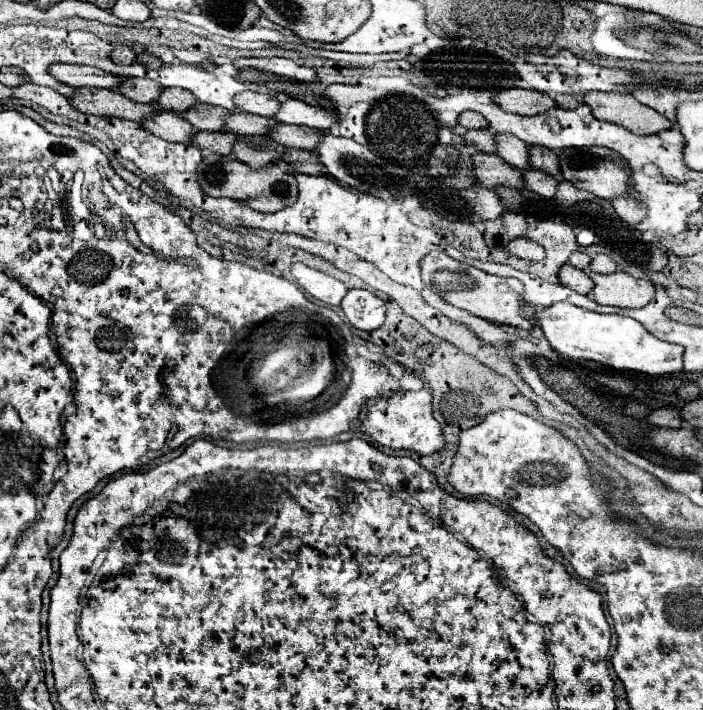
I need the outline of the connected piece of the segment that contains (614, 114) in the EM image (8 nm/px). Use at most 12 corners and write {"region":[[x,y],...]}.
{"region":[[588,91],[584,103],[600,121],[636,135],[670,129],[658,111],[630,93]]}

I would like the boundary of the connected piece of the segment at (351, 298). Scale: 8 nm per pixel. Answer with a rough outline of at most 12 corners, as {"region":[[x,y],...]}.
{"region":[[350,289],[342,299],[352,327],[374,331],[386,305],[370,291]]}

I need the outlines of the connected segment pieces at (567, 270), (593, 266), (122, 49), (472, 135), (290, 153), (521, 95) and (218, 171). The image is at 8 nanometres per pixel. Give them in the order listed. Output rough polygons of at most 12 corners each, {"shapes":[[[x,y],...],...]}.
{"shapes":[[[570,263],[560,267],[558,279],[576,293],[588,295],[594,287],[582,269]],[[596,255],[594,273],[614,273],[616,263],[608,255]],[[120,45],[112,51],[114,63],[130,65],[134,49]],[[488,129],[466,131],[468,145],[478,151],[496,153],[494,133]],[[288,149],[288,161],[298,173],[328,175],[310,151]],[[500,89],[494,103],[508,113],[538,115],[554,99],[530,89]],[[208,155],[198,181],[212,197],[244,199],[260,213],[298,199],[298,181]]]}

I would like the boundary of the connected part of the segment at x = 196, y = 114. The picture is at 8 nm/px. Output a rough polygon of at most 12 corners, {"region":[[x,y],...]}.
{"region":[[204,103],[182,113],[198,131],[222,131],[228,109]]}

